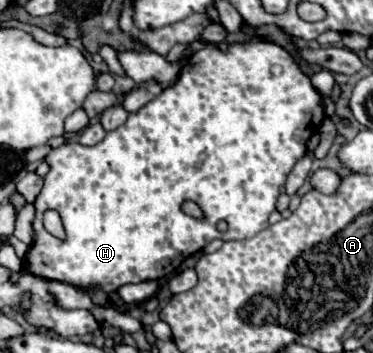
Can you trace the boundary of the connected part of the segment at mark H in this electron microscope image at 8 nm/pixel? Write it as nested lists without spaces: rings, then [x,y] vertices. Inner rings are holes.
[[[254,35],[252,39],[244,41],[244,43],[230,43],[226,51],[218,49],[218,47],[202,47],[200,51],[196,51],[188,63],[180,69],[178,79],[174,85],[166,87],[156,99],[152,99],[150,103],[146,103],[142,109],[134,111],[128,115],[128,121],[124,125],[120,125],[118,129],[106,133],[104,141],[100,141],[94,147],[86,147],[82,143],[66,143],[58,149],[54,149],[48,157],[46,163],[50,165],[48,175],[44,177],[44,187],[38,193],[34,207],[36,207],[36,217],[34,217],[34,231],[36,231],[36,243],[32,245],[30,253],[24,259],[24,267],[26,263],[30,267],[36,269],[44,269],[44,271],[32,271],[34,275],[40,275],[44,279],[58,279],[70,285],[76,285],[80,289],[90,289],[90,287],[100,287],[106,293],[116,291],[120,285],[126,283],[140,283],[140,281],[148,281],[148,279],[160,279],[166,275],[172,275],[180,269],[180,265],[194,253],[198,253],[204,245],[208,245],[214,239],[222,239],[222,241],[238,241],[238,239],[248,239],[254,237],[256,233],[260,233],[262,229],[268,227],[268,217],[276,207],[276,199],[280,195],[280,187],[286,185],[286,177],[288,173],[294,169],[294,165],[304,157],[306,153],[306,143],[312,137],[312,133],[316,133],[324,121],[326,113],[324,113],[324,101],[322,95],[314,89],[310,77],[306,73],[302,73],[302,69],[298,67],[298,63],[294,61],[294,57],[280,45]],[[184,201],[194,201],[200,205],[200,209],[204,211],[204,219],[194,219],[190,215],[186,215],[182,211],[182,203]],[[54,209],[60,213],[64,231],[66,231],[66,241],[56,239],[54,235],[50,235],[44,225],[42,225],[42,215]],[[224,219],[228,223],[228,231],[220,233],[216,229],[216,223]]]

